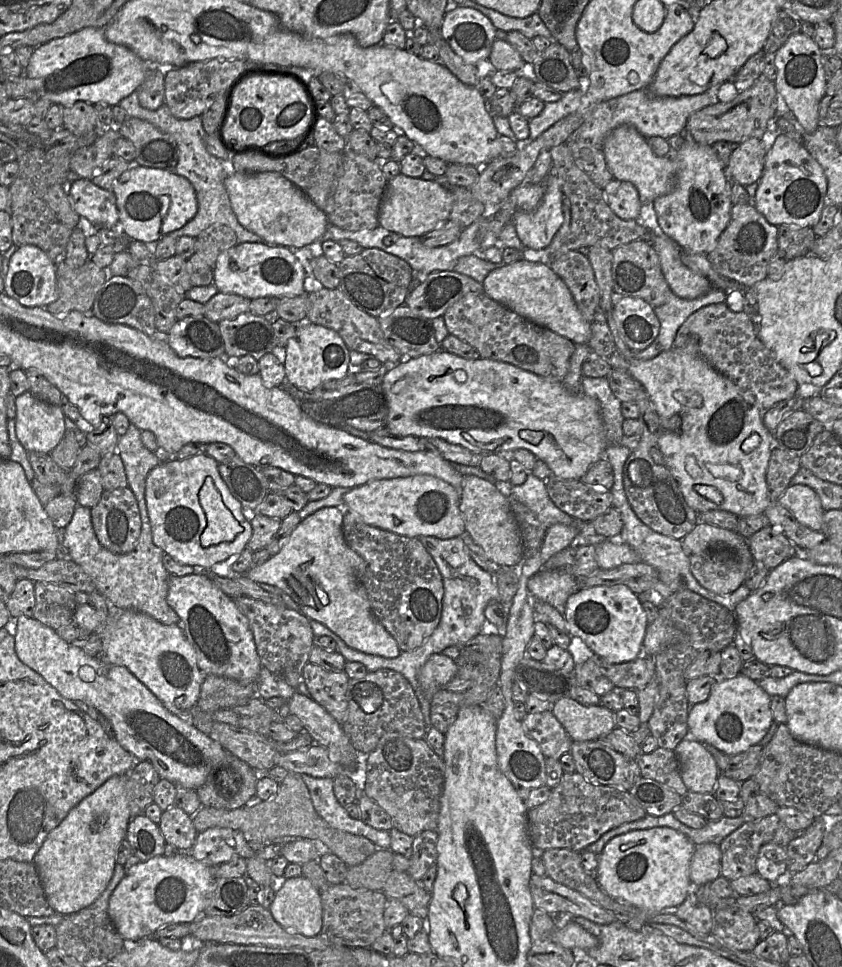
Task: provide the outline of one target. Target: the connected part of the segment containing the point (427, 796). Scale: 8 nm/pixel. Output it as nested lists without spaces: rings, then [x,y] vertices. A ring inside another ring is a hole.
[[[387,732],[366,756],[365,794],[387,812],[394,828],[409,836],[415,837],[425,830],[437,830],[444,783],[444,761],[424,739]]]

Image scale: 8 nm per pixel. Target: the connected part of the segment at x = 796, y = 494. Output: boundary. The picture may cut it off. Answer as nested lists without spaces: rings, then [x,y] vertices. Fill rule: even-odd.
[[[789,485],[777,499],[802,525],[820,531],[824,510],[816,492],[806,485]]]

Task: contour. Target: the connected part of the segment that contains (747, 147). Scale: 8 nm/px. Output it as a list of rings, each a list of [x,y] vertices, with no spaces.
[[[752,137],[735,146],[726,168],[737,183],[746,187],[759,182],[764,170],[765,155],[766,149],[761,139]]]

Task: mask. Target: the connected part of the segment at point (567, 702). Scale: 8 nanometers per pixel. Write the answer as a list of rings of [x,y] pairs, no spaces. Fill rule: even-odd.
[[[562,698],[551,711],[574,742],[599,740],[617,728],[615,712],[602,705],[583,705],[572,698]]]

